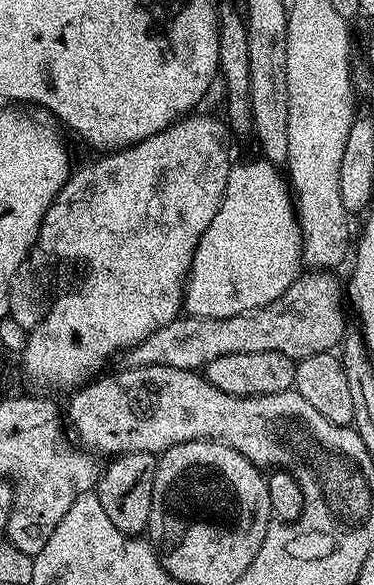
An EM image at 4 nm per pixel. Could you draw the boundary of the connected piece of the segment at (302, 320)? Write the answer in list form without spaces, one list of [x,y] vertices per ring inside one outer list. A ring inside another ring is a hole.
[[[311,269],[300,274],[292,281],[289,289],[285,289],[277,301],[267,307],[258,307],[252,311],[244,311],[241,315],[234,315],[228,319],[197,319],[194,317],[180,317],[169,325],[157,329],[145,341],[130,348],[126,352],[126,361],[132,367],[148,367],[149,365],[169,365],[173,369],[199,371],[206,368],[213,357],[221,357],[225,353],[285,353],[285,357],[296,361],[309,357],[313,353],[331,351],[340,346],[345,334],[343,327],[343,303],[345,307],[345,291],[339,288],[332,272],[327,269]]]

